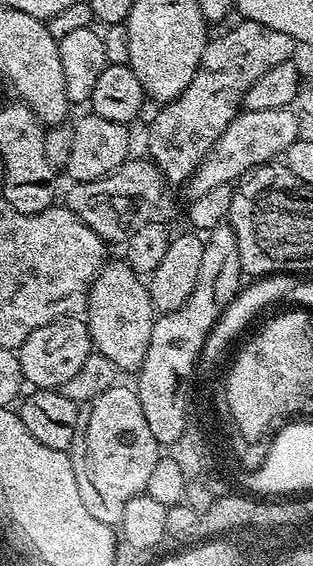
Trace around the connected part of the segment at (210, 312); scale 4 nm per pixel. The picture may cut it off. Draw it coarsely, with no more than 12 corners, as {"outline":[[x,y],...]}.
{"outline":[[231,225],[207,232],[190,301],[163,312],[134,390],[156,442],[185,426],[184,375],[242,289]]}

